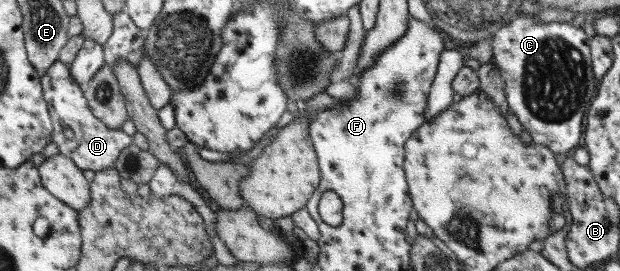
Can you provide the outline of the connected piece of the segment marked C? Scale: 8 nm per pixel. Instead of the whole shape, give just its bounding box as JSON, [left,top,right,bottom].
[491,16,598,154]

